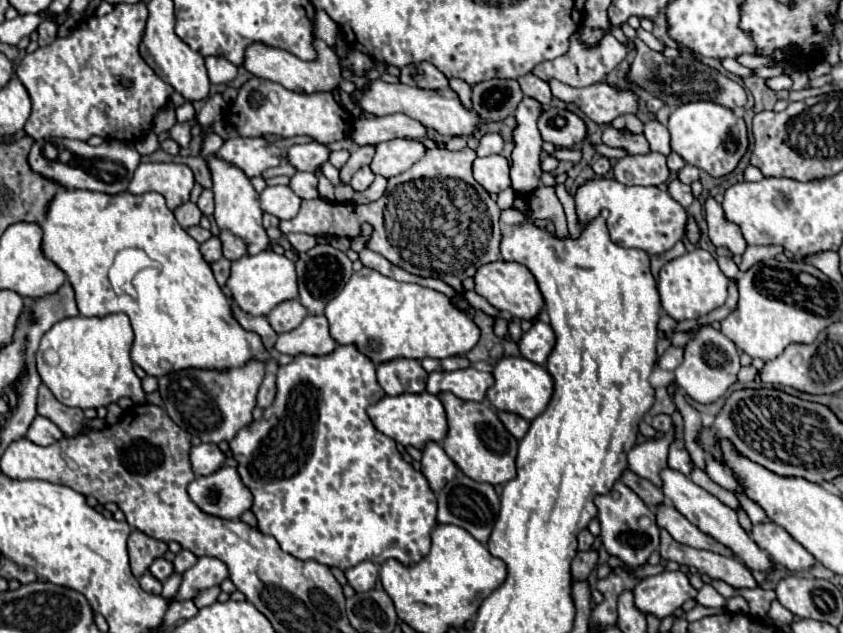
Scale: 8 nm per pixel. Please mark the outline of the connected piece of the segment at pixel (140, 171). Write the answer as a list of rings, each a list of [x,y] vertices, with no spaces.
[[[140,163],[128,191],[132,195],[142,195],[156,191],[166,199],[170,211],[176,211],[182,203],[190,199],[194,187],[194,175],[188,165],[180,163]]]

